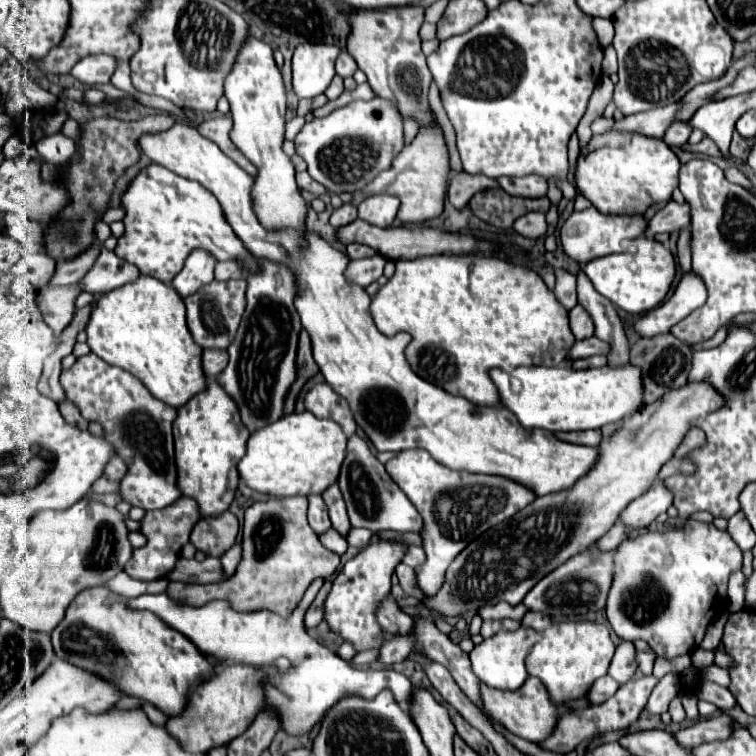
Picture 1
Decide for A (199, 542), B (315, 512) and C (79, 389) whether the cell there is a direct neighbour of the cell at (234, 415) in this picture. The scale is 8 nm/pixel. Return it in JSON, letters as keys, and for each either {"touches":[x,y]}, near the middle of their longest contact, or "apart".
{"A":{"touches":[215,514]},"B":"apart","C":{"touches":[174,453]}}

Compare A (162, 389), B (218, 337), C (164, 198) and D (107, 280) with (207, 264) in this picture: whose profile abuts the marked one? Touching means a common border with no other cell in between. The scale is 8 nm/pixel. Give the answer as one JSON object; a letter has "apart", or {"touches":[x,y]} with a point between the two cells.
{"A":{"touches":[176,291]},"B":{"touches":[199,289]},"C":{"touches":[189,256]},"D":"apart"}

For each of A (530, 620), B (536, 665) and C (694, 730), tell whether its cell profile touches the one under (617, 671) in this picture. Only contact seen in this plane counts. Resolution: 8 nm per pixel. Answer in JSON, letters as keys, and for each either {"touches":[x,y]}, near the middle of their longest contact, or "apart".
{"A":"apart","B":{"touches":[610,660]},"C":"apart"}

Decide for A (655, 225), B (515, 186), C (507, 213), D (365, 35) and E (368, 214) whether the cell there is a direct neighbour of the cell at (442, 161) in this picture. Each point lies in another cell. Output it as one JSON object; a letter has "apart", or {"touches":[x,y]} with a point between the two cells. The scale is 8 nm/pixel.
{"A":"apart","B":"apart","C":"apart","D":{"touches":[429,127]},"E":{"touches":[394,195]}}

